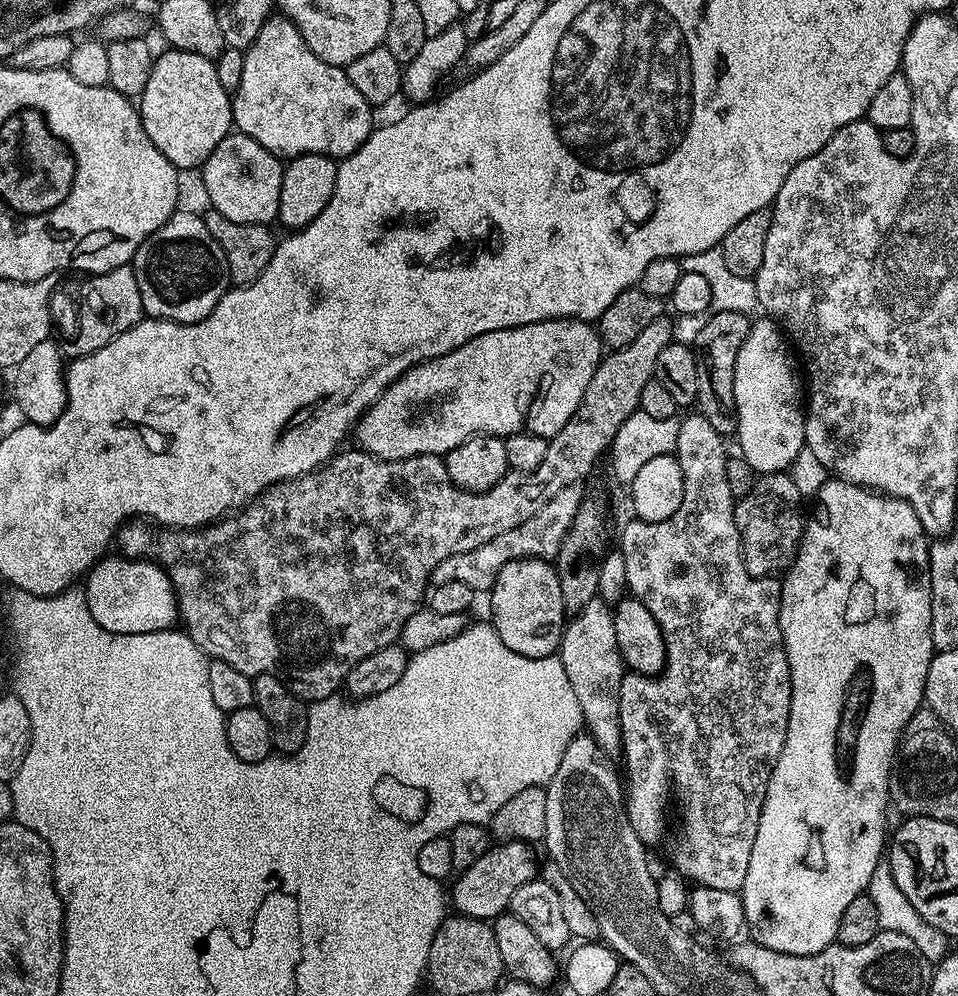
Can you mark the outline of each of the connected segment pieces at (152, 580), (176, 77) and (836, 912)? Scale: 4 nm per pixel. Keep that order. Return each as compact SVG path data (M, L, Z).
M119 554L109 555L92 567L92 571L86 577L86 583L90 614L94 614L94 622L98 622L98 626L102 626L108 632L163 632L177 623L176 592L163 568L150 560L130 560L127 556Z
M172 48L155 57L150 70L150 79L146 82L146 92L138 98L138 111L146 134L150 134L150 142L166 154L170 163L184 168L199 169L214 154L214 146L222 142L222 138L230 135L233 129L232 102L230 93L222 90L222 82L218 82L216 65L211 60L202 58L202 54L184 52L181 48Z
M828 478L820 488L820 505L813 512L811 509L807 517L804 537L800 539L796 559L783 573L780 585L780 629L792 683L790 722L786 726L786 742L782 746L782 754L778 754L778 762L770 774L758 822L758 834L754 838L754 850L750 850L750 866L746 870L746 882L742 889L744 923L747 931L751 939L770 950L778 950L782 954L809 956L837 943L838 922L842 922L846 906L850 906L854 898L867 893L870 878L876 867L882 863L882 857L886 852L886 833L889 831L888 779L892 773L892 762L896 759L896 743L900 741L900 733L903 732L906 722L910 722L912 715L920 711L924 704L926 670L930 670L930 662L934 655L930 634L932 591L928 565L929 547L930 537L924 531L922 522L918 522L918 514L904 500L899 500L897 496L874 492L871 488L863 488L862 485L852 484L848 480Z

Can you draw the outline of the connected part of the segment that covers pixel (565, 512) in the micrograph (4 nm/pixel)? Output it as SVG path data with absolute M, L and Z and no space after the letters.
M574 484L566 486L566 490L562 490L562 494L554 494L554 498L550 498L550 502L546 502L546 506L542 506L542 510L534 514L534 518L526 518L522 526L514 526L514 530L506 530L506 534L498 534L498 538L490 538L490 542L474 550L466 550L466 554L454 554L454 558L438 562L438 566L432 572L431 583L438 585L442 582L466 582L466 586L470 586L477 594L488 594L491 593L502 566L510 562L529 558L555 561L580 505L580 490Z

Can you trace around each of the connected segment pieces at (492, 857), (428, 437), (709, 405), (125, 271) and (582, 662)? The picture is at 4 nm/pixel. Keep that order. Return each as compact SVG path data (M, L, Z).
M506 840L489 847L468 869L455 877L456 885L450 888L450 904L461 916L473 916L475 920L495 921L511 905L514 890L537 879L536 852L531 843L522 840Z
M541 320L536 324L523 324L517 328L507 328L506 330L494 330L481 336L475 336L470 342L450 350L433 360L424 360L421 364L416 364L409 372L403 372L391 386L375 397L371 408L363 413L359 424L354 429L355 439L360 439L359 447L377 456L383 460L401 460L411 456L439 456L443 457L444 453L454 450L454 446L462 446L472 436L513 436L516 432L522 432L527 429L529 432L539 436L553 437L570 422L570 418L578 410L582 402L582 394L586 394L586 386L590 386L590 378L594 378L594 370L598 370L602 359L602 341L599 331L587 320Z
M711 313L694 345L698 362L698 412L725 438L736 435L734 366L738 362L738 350L742 350L742 342L748 337L749 327L749 317L742 313Z
M131 266L115 268L109 272L93 275L88 284L88 293L80 304L80 329L72 340L73 357L91 356L94 350L102 350L114 338L145 319L142 294L138 294L138 278Z
M597 598L586 602L580 613L564 625L558 659L566 670L566 678L570 678L570 686L574 686L574 694L578 694L580 714L590 735L607 756L616 758L622 752L618 694L622 678L626 675L626 665L618 650L618 638L614 638L612 613L613 609L604 600Z

